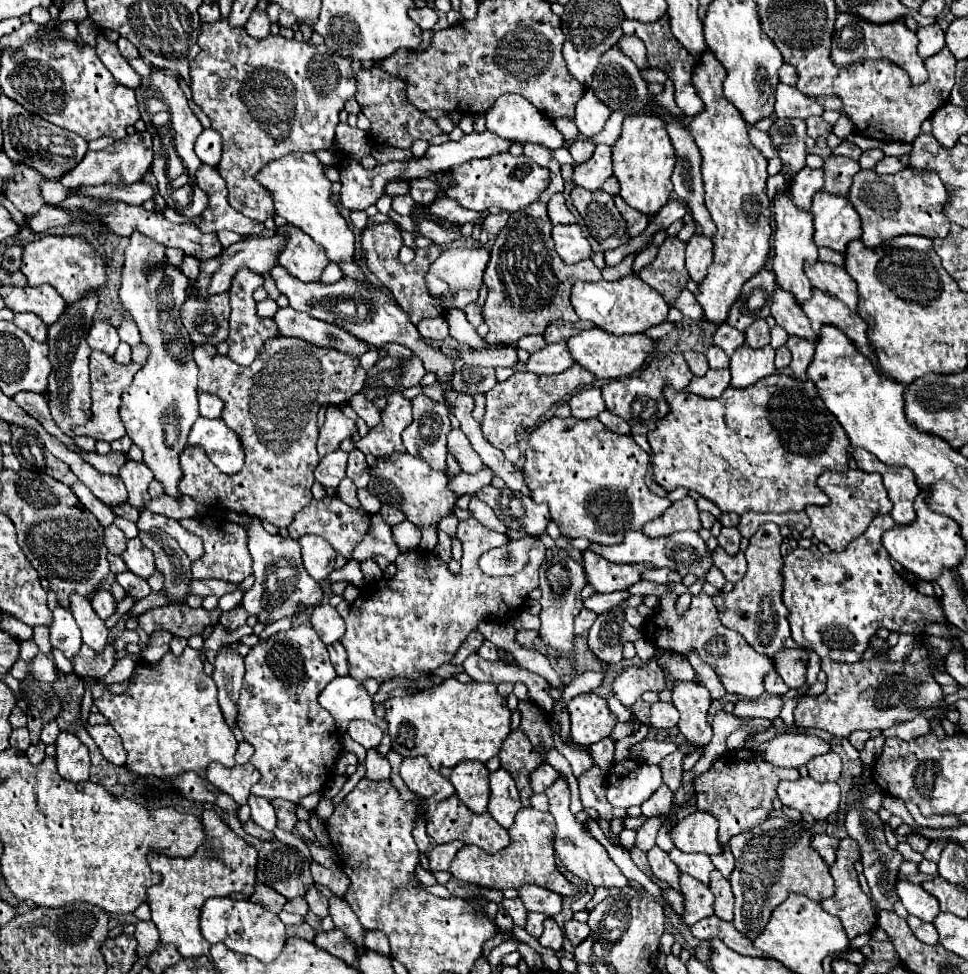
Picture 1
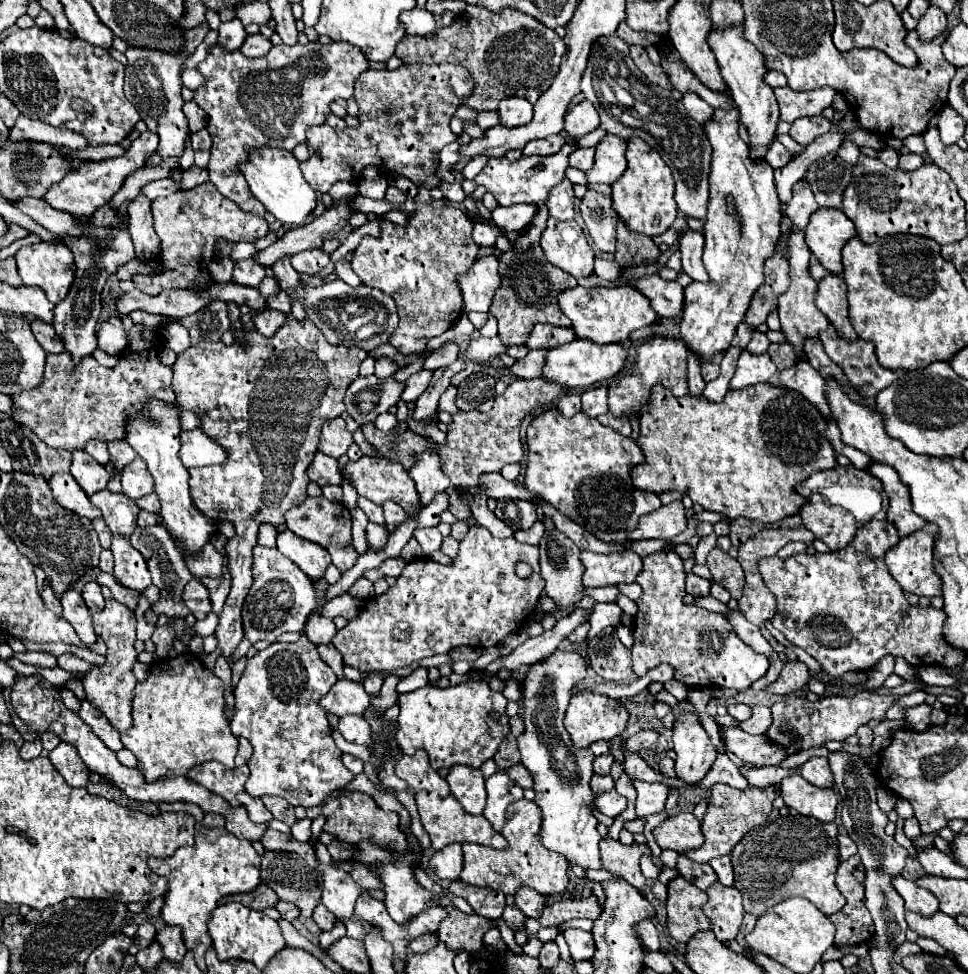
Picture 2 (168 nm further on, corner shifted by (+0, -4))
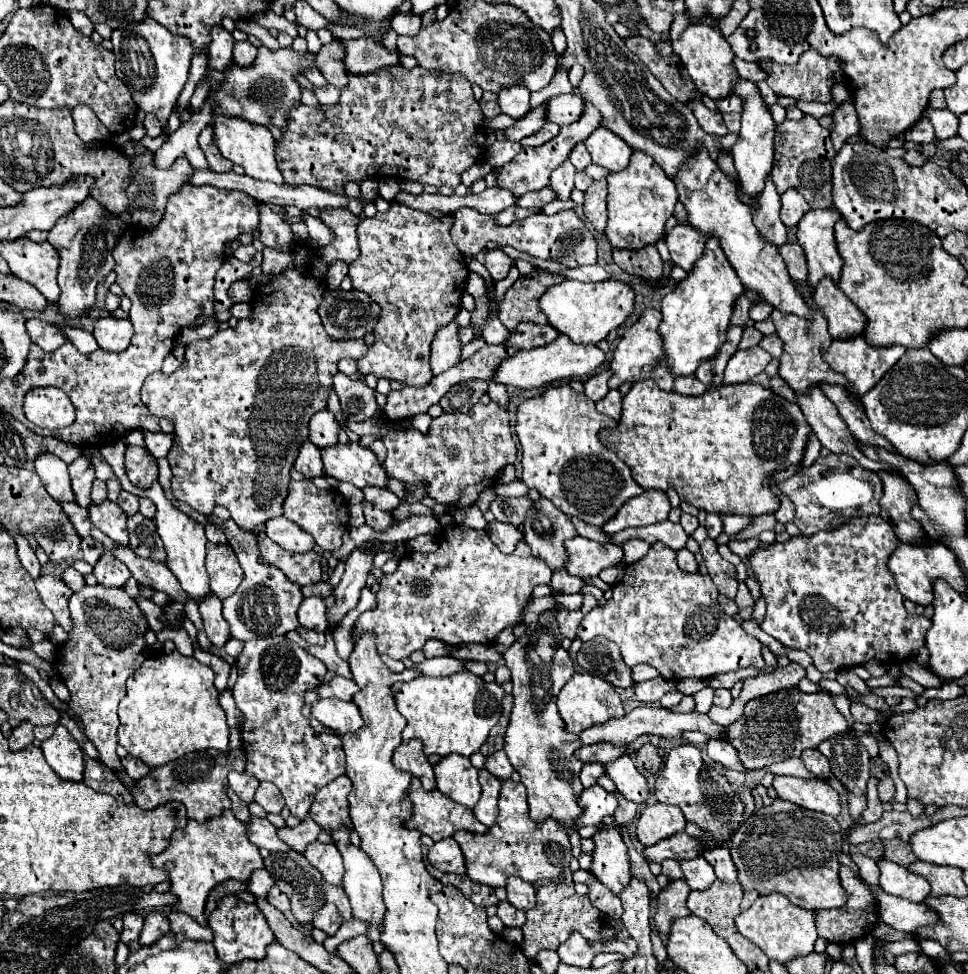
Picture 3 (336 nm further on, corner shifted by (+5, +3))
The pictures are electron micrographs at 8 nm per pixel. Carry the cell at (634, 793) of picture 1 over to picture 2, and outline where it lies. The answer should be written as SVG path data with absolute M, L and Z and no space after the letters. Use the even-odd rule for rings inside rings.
M611 790L611 792L605 792L605 794L601 794L597 800L595 800L595 804L597 804L597 808L605 814L605 816L619 816L625 808L627 808L627 798L625 796L621 796L621 794L617 794L615 790Z

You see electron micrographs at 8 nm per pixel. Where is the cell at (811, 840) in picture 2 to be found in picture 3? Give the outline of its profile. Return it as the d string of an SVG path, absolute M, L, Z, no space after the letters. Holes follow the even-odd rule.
M776 799L768 807L762 807L754 811L740 829L732 835L730 843L730 853L732 859L738 867L738 883L744 889L756 889L760 895L780 891L784 893L794 905L802 909L832 909L832 907L842 907L846 905L846 891L840 883L838 877L838 853L842 853L842 833L840 825L836 823L834 817L802 809L790 801Z

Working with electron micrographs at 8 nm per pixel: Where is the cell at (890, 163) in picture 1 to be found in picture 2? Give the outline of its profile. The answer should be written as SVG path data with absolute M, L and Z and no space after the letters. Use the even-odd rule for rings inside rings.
M901 152L899 154L899 166L901 170L915 170L923 164L923 158L919 154L913 154L913 152Z

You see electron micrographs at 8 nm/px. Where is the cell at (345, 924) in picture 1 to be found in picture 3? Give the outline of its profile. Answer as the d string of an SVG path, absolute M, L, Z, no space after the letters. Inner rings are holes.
M314 841L312 845L308 845L308 849L304 851L304 857L324 875L324 879L332 885L340 885L342 877L344 877L344 867L342 867L342 857L340 851L336 849L334 843L320 843Z

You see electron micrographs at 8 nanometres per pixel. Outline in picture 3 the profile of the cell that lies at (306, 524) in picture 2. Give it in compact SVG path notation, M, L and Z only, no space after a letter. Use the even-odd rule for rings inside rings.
M310 479L290 481L288 495L284 499L284 517L298 523L304 531L308 531L322 549L336 551L342 545L342 537L346 533L346 523L340 515L342 513L340 506L344 504L345 498L340 492L334 491L332 493L332 491L318 489Z

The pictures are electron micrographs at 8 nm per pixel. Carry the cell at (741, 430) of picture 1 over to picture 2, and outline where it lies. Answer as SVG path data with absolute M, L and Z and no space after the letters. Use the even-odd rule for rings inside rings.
M767 382L743 390L729 390L719 404L709 402L703 396L677 398L669 388L657 384L653 386L649 408L645 408L639 422L641 436L637 444L645 454L645 464L633 468L633 484L639 490L655 494L677 490L705 510L719 512L731 520L745 516L749 520L773 524L797 514L807 500L797 494L795 486L807 480L813 472L837 466L837 454L825 436L829 420L799 392L771 386Z

